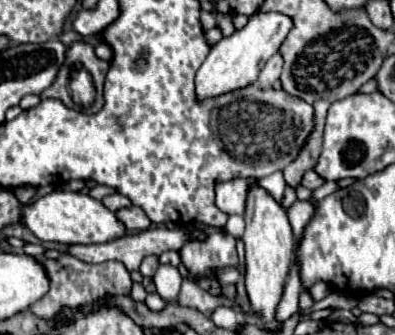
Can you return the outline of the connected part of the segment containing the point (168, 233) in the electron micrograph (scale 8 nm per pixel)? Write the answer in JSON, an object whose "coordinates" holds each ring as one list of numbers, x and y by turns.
{"coordinates":[[158,226,158,228,148,228,144,232,138,232,138,234,128,234,128,236,122,236,122,238,116,238,112,242,106,242,106,244,90,244,90,246,68,246,70,254,76,254,76,258,84,260,84,262,106,262,106,260,120,260,124,262,124,266,128,266,128,270,132,272,132,276,136,278,138,274,138,268,140,268,140,262,144,256,150,256,150,254,162,254,166,250,180,250,180,246,184,246,184,242,188,240,188,232,182,228,182,226,176,226,176,228,166,228,166,226]]}

